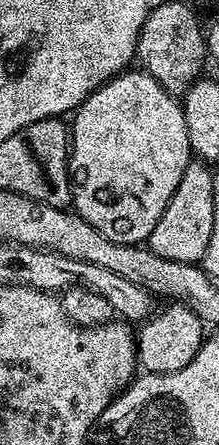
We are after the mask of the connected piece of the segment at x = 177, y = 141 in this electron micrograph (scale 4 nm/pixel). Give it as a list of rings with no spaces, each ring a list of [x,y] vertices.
[[[125,71],[120,76],[113,77],[103,87],[95,89],[80,104],[80,108],[75,110],[70,121],[70,176],[72,178],[72,205],[75,213],[82,219],[86,219],[86,223],[90,223],[90,227],[102,231],[102,235],[106,235],[106,239],[110,239],[114,243],[139,245],[147,242],[150,231],[154,231],[154,227],[158,227],[158,219],[162,219],[162,211],[166,211],[166,203],[170,203],[174,191],[178,191],[178,182],[186,172],[188,162],[193,160],[194,154],[190,147],[190,135],[186,135],[183,104],[171,93],[167,93],[148,73],[143,71],[132,72]]]

